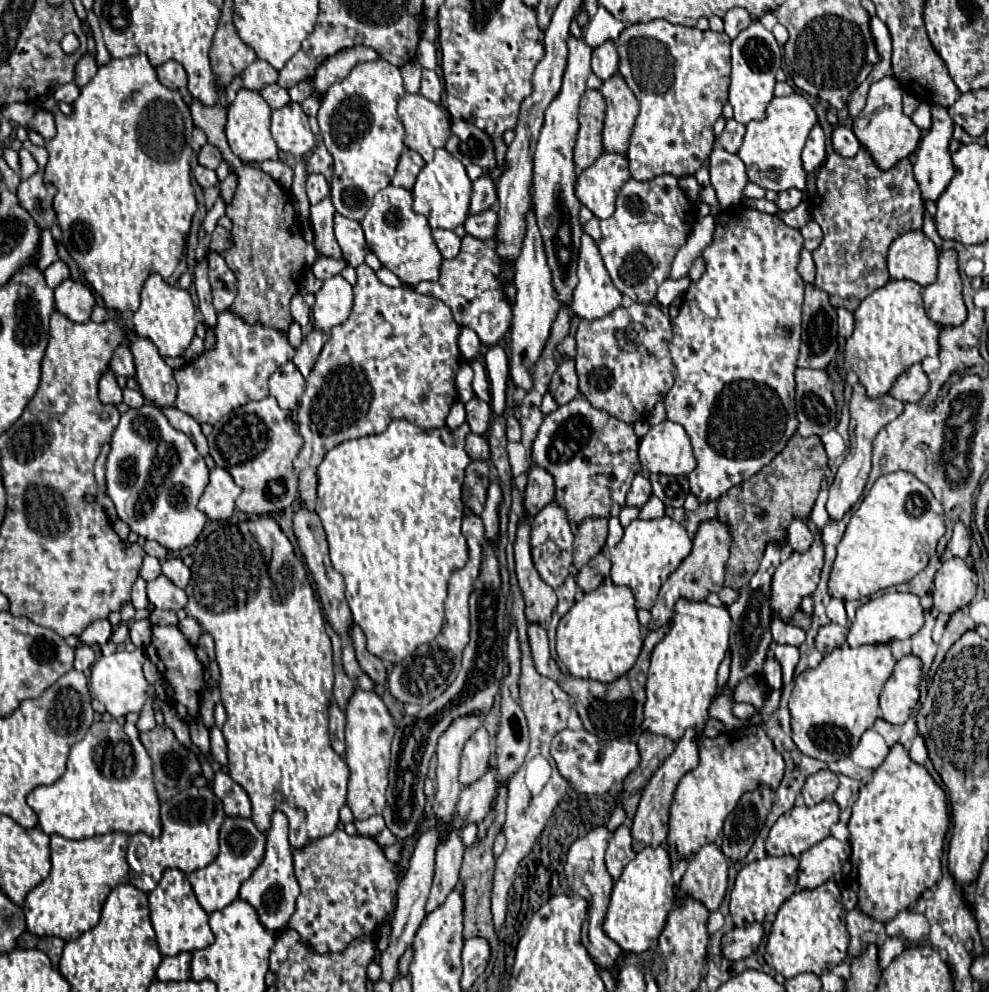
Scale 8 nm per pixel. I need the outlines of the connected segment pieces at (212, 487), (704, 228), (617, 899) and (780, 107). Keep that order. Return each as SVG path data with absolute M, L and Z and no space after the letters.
M214 468L210 472L210 482L200 496L198 508L216 522L226 522L234 514L234 500L242 488L234 482L234 478L224 468Z
M700 216L688 236L688 242L680 248L678 256L674 258L674 264L672 264L672 272L670 272L670 278L672 280L680 280L682 276L688 274L692 262L702 256L704 248L712 244L712 238L714 238L714 216Z
M644 848L630 860L614 884L612 900L608 906L604 932L626 952L642 954L646 950L654 950L658 944L658 936L664 930L668 912L672 910L676 900L674 880L672 880L672 864L666 848Z
M794 92L784 98L772 98L768 108L766 108L766 118L762 120L752 120L746 124L746 134L744 134L744 144L738 152L740 160L746 164L746 174L750 182L762 186L764 190L806 190L806 172L802 168L802 148L804 142L816 124L816 112L808 104L808 100Z

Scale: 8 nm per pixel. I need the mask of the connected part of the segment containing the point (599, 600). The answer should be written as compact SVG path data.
M606 578L596 590L584 594L582 600L578 600L570 612L566 612L566 616L562 616L556 634L556 652L572 676L614 682L634 666L642 650L640 628L634 594L630 588L616 586L610 578Z

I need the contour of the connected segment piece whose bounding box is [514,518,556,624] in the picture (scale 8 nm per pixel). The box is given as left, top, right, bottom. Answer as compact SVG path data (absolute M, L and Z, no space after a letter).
M522 518L514 544L518 584L526 602L526 618L530 624L546 624L556 610L556 592L538 576L530 556L530 524Z

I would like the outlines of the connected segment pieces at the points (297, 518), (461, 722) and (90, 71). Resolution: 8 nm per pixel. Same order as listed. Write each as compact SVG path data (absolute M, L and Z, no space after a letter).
M298 508L298 512L294 514L294 534L298 538L298 546L300 546L300 552L302 552L304 560L306 560L306 566L312 572L314 582L318 586L318 594L320 594L320 600L322 600L328 624L334 628L334 632L338 636L350 638L350 634L352 634L352 622L354 620L352 620L350 608L348 608L346 598L344 598L344 580L342 580L342 574L332 568L332 562L330 562L330 556L328 556L328 544L326 544L326 536L324 536L324 528L322 528L320 518L314 512L306 512L304 508Z
M470 712L464 716L458 716L450 722L450 726L442 732L438 738L438 770L436 770L436 800L432 804L432 814L436 820L450 820L454 804L460 794L458 784L458 766L460 766L460 754L466 744L466 740L478 730L482 724L480 712Z
M86 54L86 56L78 62L78 68L76 68L76 84L78 84L78 86L86 86L86 84L94 78L96 70L98 70L98 66L96 66L94 58Z

